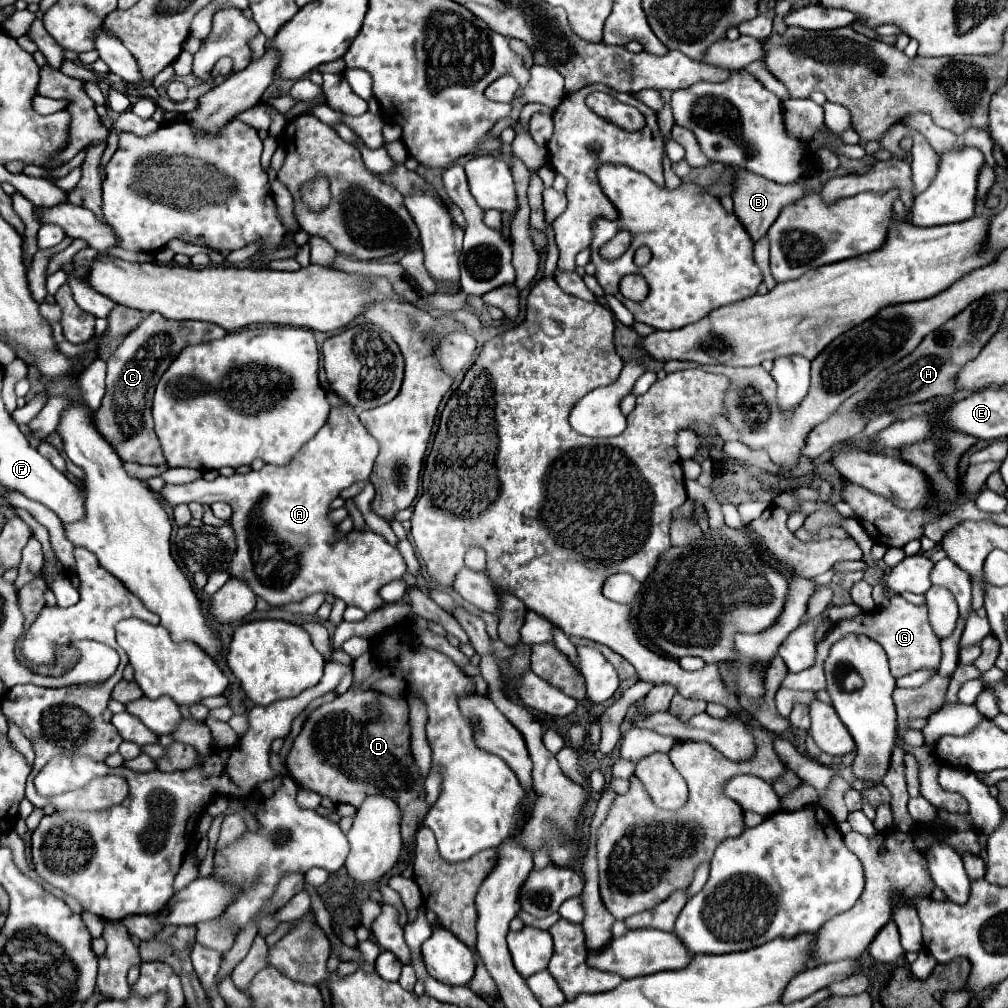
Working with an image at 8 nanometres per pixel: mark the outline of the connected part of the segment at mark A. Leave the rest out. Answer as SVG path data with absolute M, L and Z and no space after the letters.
M343 404L337 408L331 408L325 426L301 446L301 450L293 456L293 460L287 466L269 466L265 464L261 470L251 470L249 474L233 474L229 478L219 476L215 480L199 478L189 484L165 484L161 490L161 496L177 506L177 504L213 504L213 502L227 502L233 508L231 516L231 528L235 530L237 538L237 550L231 560L229 572L233 576L239 576L247 580L251 590L263 598L271 606L285 606L291 602L301 602L303 598L325 592L339 596L345 600L347 606L357 606L365 614L371 614L385 606L383 598L379 596L379 590L389 584L391 580L403 578L411 588L417 584L413 576L407 574L407 566L403 562L403 556L397 548L389 546L383 536L375 532L351 532L351 538L339 538L335 526L329 524L327 512L333 498L339 496L339 492L353 482L365 482L371 476L375 456L379 452L379 444L369 432L363 428L363 424L357 418L357 412L353 406Z

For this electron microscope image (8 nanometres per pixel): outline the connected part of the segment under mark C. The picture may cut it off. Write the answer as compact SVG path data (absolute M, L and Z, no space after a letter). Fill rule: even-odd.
M153 312L143 318L143 322L123 338L123 342L113 350L107 360L107 394L103 396L100 407L93 411L93 424L97 432L115 448L121 460L161 466L163 452L159 448L157 436L153 432L153 418L151 418L151 400L155 386L161 374L169 368L171 360L187 346L187 344L201 344L215 338L223 338L227 332L217 324L195 322L195 320L167 320L159 312ZM159 336L165 336L165 344ZM115 400L115 404L113 404Z

